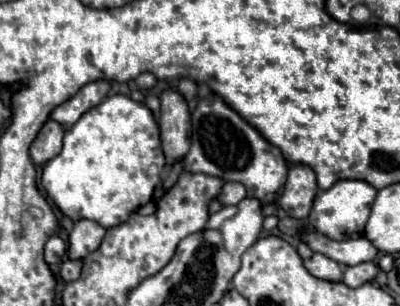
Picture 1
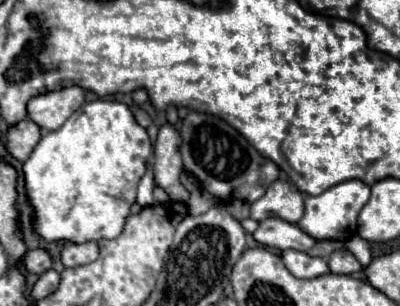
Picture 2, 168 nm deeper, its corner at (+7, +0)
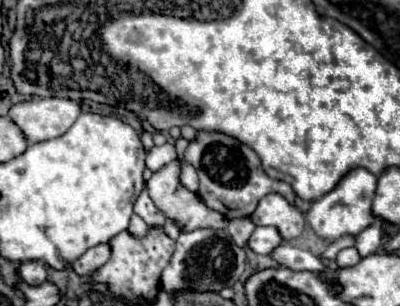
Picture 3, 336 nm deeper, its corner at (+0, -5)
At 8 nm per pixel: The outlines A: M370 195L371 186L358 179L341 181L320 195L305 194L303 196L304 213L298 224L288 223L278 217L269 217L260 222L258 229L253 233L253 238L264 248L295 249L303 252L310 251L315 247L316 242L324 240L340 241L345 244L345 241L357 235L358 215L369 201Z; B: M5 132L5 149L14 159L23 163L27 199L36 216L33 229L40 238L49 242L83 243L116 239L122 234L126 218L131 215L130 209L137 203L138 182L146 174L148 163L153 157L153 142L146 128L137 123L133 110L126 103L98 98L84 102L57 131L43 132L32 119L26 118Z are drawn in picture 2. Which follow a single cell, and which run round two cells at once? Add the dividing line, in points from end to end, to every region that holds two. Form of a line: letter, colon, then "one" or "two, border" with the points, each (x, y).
A: two, border (296, 224), (307, 233), (317, 241)
B: two, border (43, 132), (33, 148), (23, 164)

